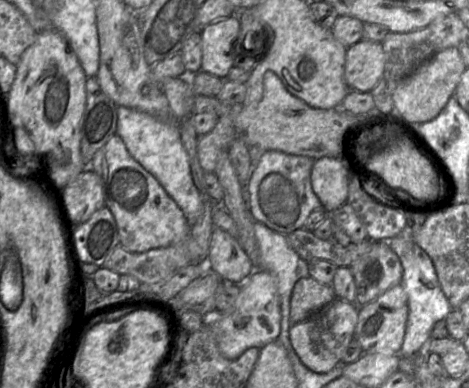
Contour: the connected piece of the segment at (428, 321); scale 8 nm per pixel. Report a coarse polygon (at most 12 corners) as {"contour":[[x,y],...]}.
{"contour":[[406,228],[390,239],[408,319],[399,355],[421,353],[452,307],[429,255]]}

